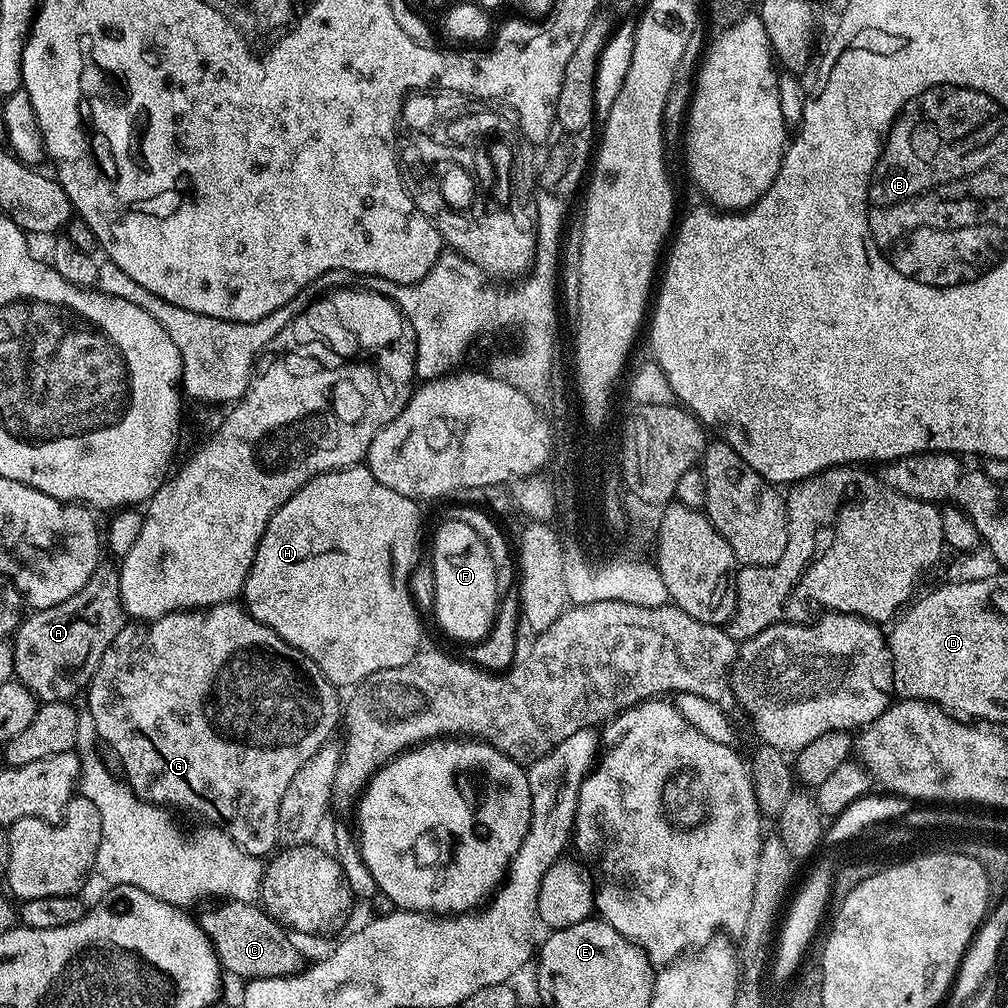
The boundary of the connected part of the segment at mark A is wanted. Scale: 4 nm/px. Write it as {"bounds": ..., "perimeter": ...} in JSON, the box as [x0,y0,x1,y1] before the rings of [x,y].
{"bounds":[11,582,122,704],"perimeter":[[[90,582],[82,591],[74,594],[70,598],[66,598],[66,602],[62,602],[58,606],[50,606],[49,608],[37,608],[31,614],[32,616],[25,615],[23,619],[19,621],[18,627],[14,633],[14,639],[11,641],[12,645],[12,671],[14,673],[15,679],[19,683],[23,684],[24,687],[28,688],[32,692],[33,696],[36,697],[37,701],[46,703],[46,704],[58,704],[61,702],[71,701],[73,698],[72,695],[76,691],[83,689],[85,687],[86,681],[91,677],[96,663],[102,658],[102,654],[110,646],[110,642],[116,633],[120,631],[122,627],[122,621],[120,621],[120,616],[122,617],[122,609],[120,607],[120,597],[119,595],[112,594],[108,596],[108,592],[103,588],[102,585],[96,584],[97,582]]]}

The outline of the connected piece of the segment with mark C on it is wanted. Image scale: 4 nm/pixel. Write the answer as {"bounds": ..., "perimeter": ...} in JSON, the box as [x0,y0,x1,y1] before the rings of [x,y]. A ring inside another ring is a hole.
{"bounds":[198,900,302,982],"perimeter":[[[237,900],[220,902],[217,908],[198,916],[201,930],[208,936],[216,959],[225,973],[241,976],[247,982],[258,978],[278,978],[292,976],[302,967],[300,952],[292,948],[288,941],[289,933],[281,925],[269,918],[263,907],[256,904],[243,904]]]}

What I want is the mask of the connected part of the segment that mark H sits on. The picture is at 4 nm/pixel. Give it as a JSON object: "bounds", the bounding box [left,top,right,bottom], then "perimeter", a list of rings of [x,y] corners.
{"bounds":[242,466,421,686],"perimeter":[[[367,466],[339,468],[326,474],[318,474],[310,478],[290,499],[278,509],[265,526],[262,538],[256,547],[254,562],[250,566],[248,576],[244,579],[242,604],[249,616],[253,616],[259,624],[265,624],[274,634],[281,636],[290,646],[297,648],[303,656],[316,663],[316,669],[331,684],[355,686],[370,674],[378,670],[390,670],[394,666],[402,666],[410,662],[416,653],[421,651],[420,616],[416,613],[416,604],[408,593],[408,575],[416,564],[416,547],[420,544],[420,508],[415,500],[398,494],[398,490],[390,490],[390,486],[382,486],[378,478]]]}

